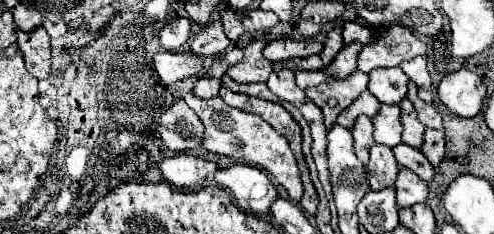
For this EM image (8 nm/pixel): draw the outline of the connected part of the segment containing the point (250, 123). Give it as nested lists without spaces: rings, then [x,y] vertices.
[[[186,93],[184,101],[202,119],[202,123],[206,127],[204,139],[202,139],[202,147],[204,149],[208,149],[212,153],[218,153],[218,155],[232,157],[232,159],[236,159],[240,163],[258,165],[260,169],[264,169],[264,171],[268,171],[270,175],[276,177],[276,181],[288,191],[292,201],[300,201],[302,199],[302,179],[300,179],[300,171],[298,171],[296,159],[290,153],[290,145],[264,119],[260,119],[256,113],[246,113],[246,111],[240,111],[240,109],[228,107],[222,101],[222,97],[198,99],[192,93]]]

